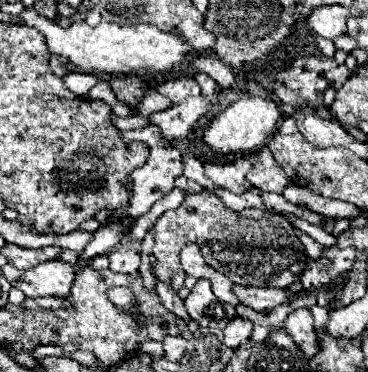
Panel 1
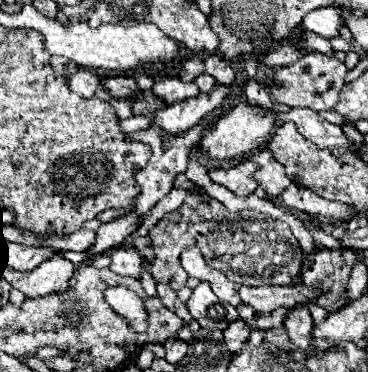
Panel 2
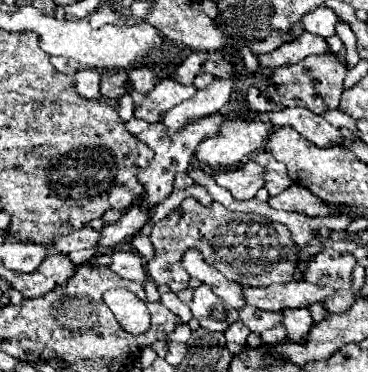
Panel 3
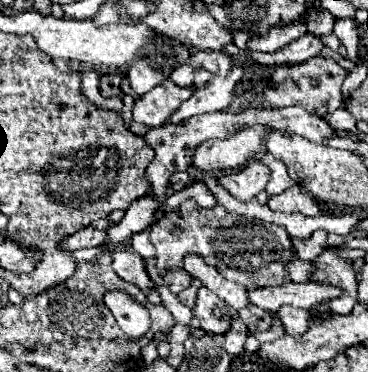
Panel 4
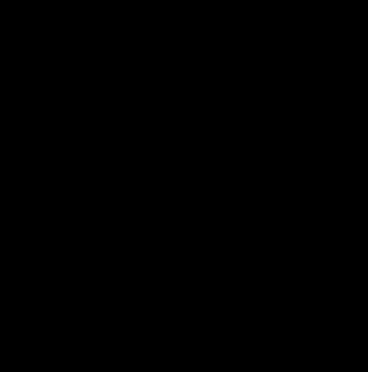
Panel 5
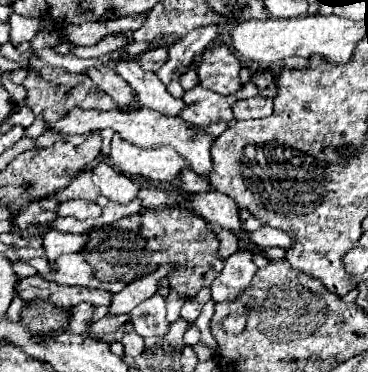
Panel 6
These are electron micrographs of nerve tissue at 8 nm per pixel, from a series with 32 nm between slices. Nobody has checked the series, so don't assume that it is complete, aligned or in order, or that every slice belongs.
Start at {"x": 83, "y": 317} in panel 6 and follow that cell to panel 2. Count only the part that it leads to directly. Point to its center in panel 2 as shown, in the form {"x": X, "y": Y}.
{"x": 298, "y": 322}

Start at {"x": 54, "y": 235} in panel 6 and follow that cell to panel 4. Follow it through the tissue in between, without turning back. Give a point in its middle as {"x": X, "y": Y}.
{"x": 308, "y": 250}

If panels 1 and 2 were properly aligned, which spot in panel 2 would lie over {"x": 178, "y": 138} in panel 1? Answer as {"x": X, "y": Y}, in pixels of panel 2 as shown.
{"x": 178, "y": 138}

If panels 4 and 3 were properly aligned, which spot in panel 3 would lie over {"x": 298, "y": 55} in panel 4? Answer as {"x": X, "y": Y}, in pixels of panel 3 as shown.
{"x": 298, "y": 55}

